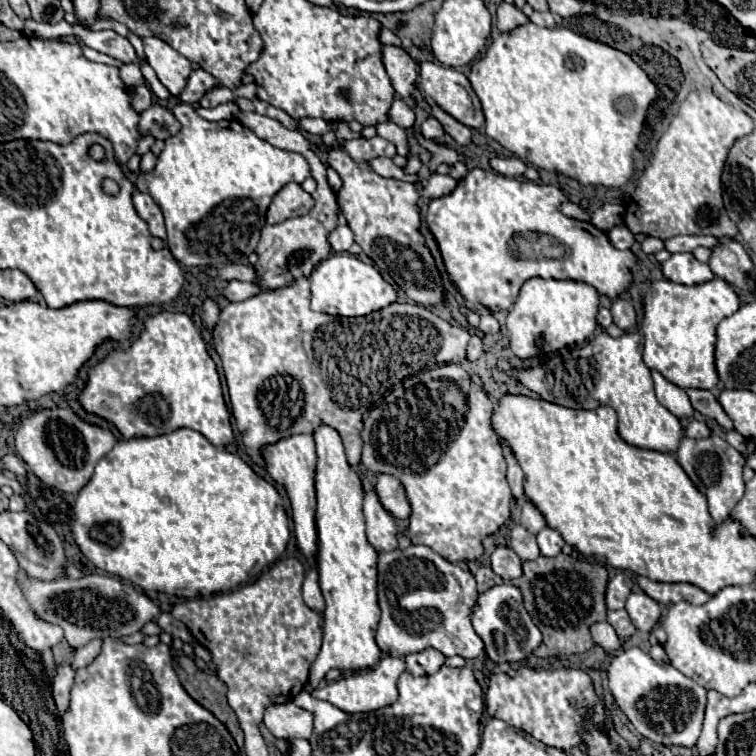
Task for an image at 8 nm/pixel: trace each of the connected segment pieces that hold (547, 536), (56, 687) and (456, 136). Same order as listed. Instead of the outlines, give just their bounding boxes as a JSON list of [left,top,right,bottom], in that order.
[[538,527,564,557],[52,665,74,713],[432,104,472,145]]

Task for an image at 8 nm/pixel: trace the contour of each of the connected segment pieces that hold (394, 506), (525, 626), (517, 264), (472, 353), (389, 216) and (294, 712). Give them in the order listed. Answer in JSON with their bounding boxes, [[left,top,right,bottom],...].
[[374,475,410,519],[472,585,542,663],[426,169,638,311],[466,337,482,361],[326,151,444,307],[266,703,314,739]]

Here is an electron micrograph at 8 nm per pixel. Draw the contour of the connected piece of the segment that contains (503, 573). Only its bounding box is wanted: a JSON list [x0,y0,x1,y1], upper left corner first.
[492,547,522,579]

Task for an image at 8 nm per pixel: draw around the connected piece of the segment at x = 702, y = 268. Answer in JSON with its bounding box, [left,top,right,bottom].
[662,253,714,285]

